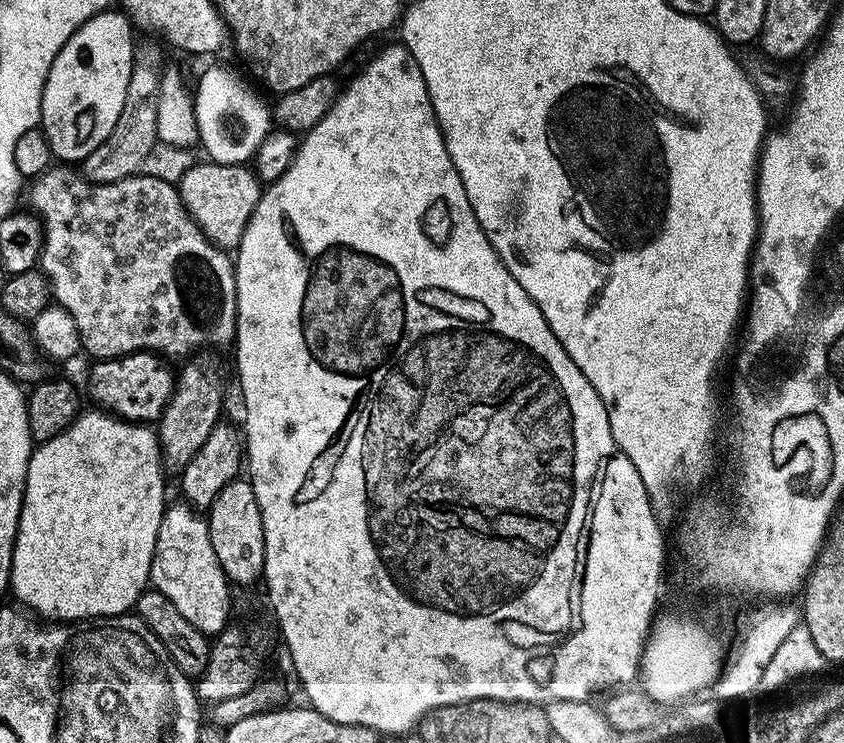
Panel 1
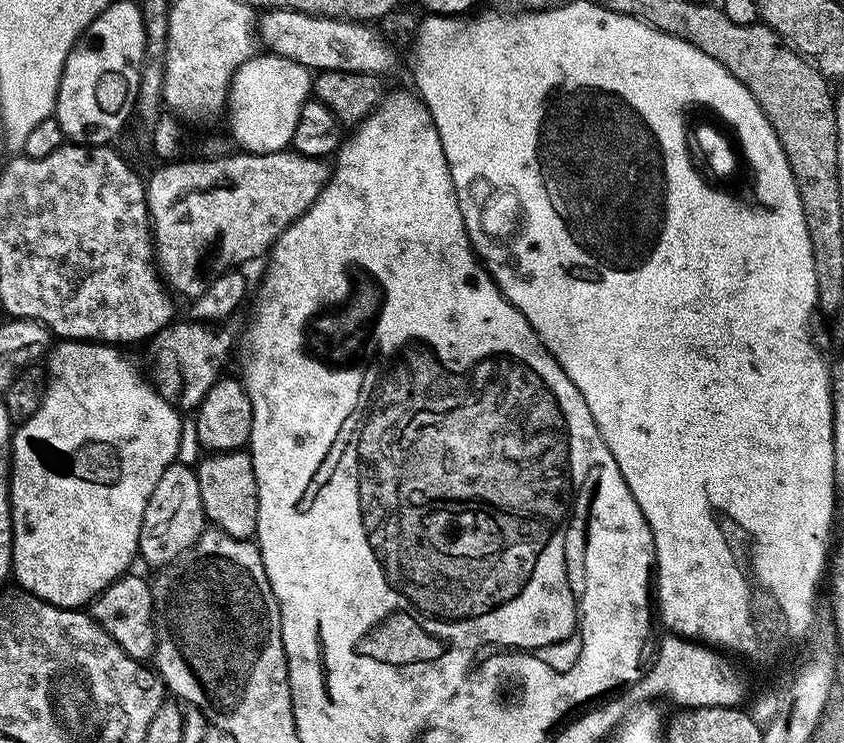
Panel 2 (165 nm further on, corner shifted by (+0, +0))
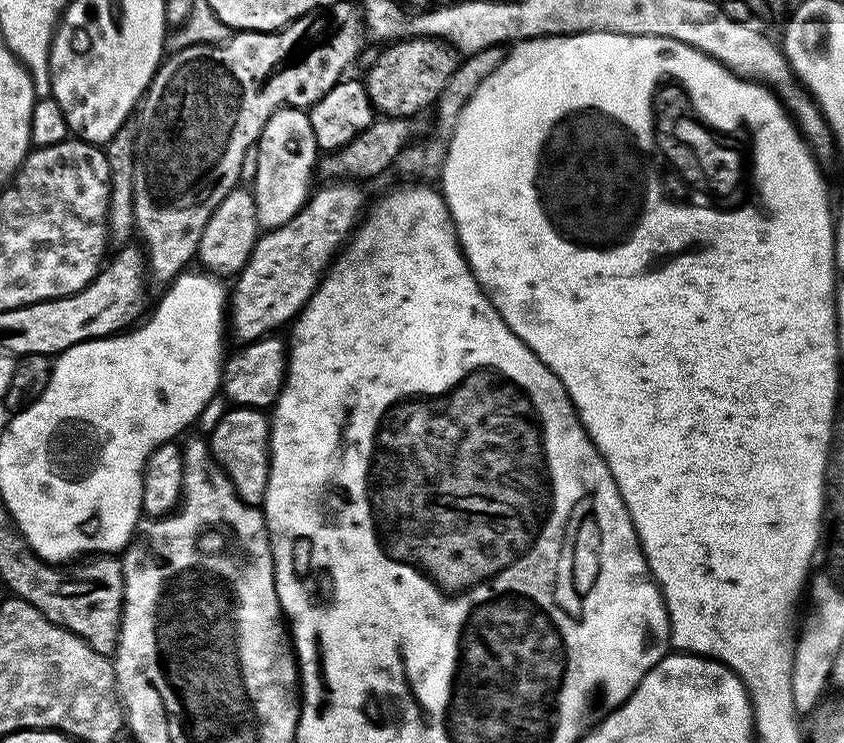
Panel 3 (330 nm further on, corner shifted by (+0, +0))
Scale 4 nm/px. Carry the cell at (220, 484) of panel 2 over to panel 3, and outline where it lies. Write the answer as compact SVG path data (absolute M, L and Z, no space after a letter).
M232 406L218 418L217 425L207 433L206 439L208 447L212 450L212 457L218 461L220 468L230 478L230 482L234 486L234 490L238 494L238 498L242 498L242 502L263 505L264 495L266 494L266 486L270 478L270 462L272 461L272 453L268 439L272 433L272 425L270 416L263 408L241 408Z

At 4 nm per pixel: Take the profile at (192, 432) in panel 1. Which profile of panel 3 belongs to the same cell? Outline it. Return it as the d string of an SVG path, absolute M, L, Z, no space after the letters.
M244 186L230 190L230 194L226 194L226 198L218 202L214 214L210 214L210 222L206 222L206 230L202 230L202 238L198 242L196 251L199 267L220 278L235 277L246 266L261 235L255 195L249 189L247 192Z

